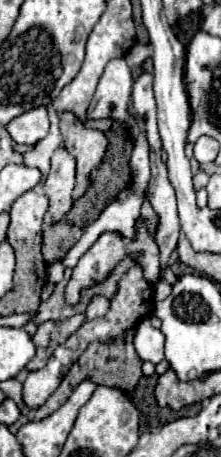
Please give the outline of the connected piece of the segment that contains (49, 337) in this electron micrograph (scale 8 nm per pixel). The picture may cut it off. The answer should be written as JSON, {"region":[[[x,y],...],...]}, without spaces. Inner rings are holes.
{"region":[[[76,314],[76,316],[72,316],[70,320],[64,320],[64,322],[44,322],[44,324],[40,324],[36,334],[32,336],[32,342],[36,346],[36,356],[26,364],[26,370],[34,372],[34,370],[44,368],[48,358],[52,356],[52,352],[60,344],[64,344],[82,326],[84,320],[86,320],[84,314]]]}

